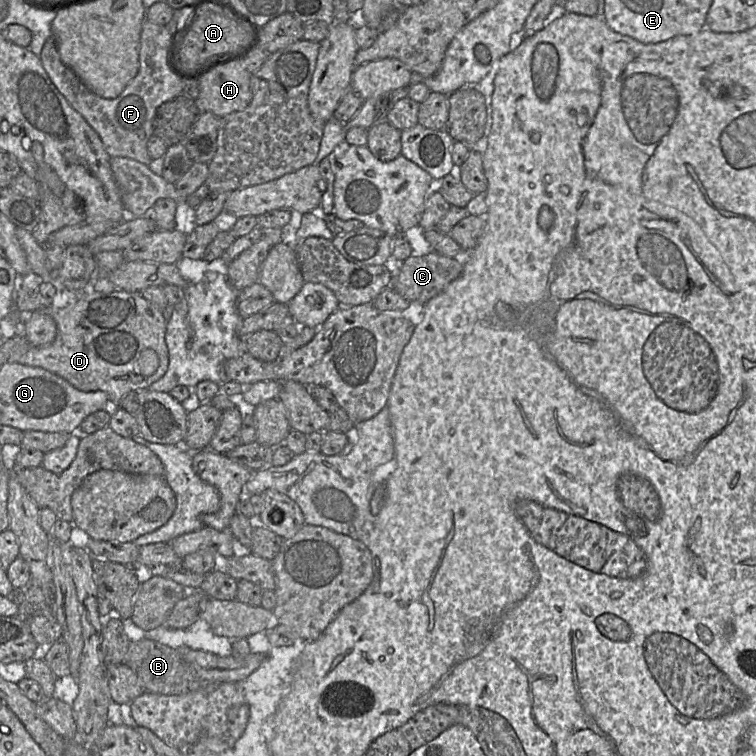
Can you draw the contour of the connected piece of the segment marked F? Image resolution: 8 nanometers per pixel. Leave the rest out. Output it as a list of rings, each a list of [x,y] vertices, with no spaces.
[[[147,18],[144,20],[140,36],[138,72],[115,99],[99,97],[86,88],[78,76],[62,63],[52,35],[43,45],[39,58],[51,82],[99,135],[111,158],[127,157],[147,166],[152,161],[147,142],[153,135],[156,110],[164,102],[181,95],[184,87],[184,80],[175,75],[166,64],[170,37],[171,33],[166,26],[155,24]]]

